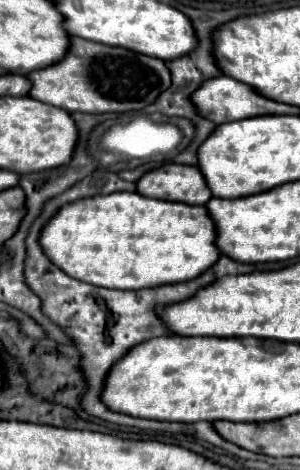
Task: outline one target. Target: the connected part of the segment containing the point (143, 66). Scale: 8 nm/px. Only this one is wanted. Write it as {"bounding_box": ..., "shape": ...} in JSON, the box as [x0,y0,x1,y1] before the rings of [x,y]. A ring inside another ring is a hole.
{"bounding_box":[27,38,171,114],"shape":[[[71,38],[67,54],[59,62],[51,64],[51,68],[53,70],[33,70],[27,74],[27,80],[31,82],[29,96],[67,112],[103,114],[143,110],[171,84],[171,76],[163,60],[83,38]]]}

